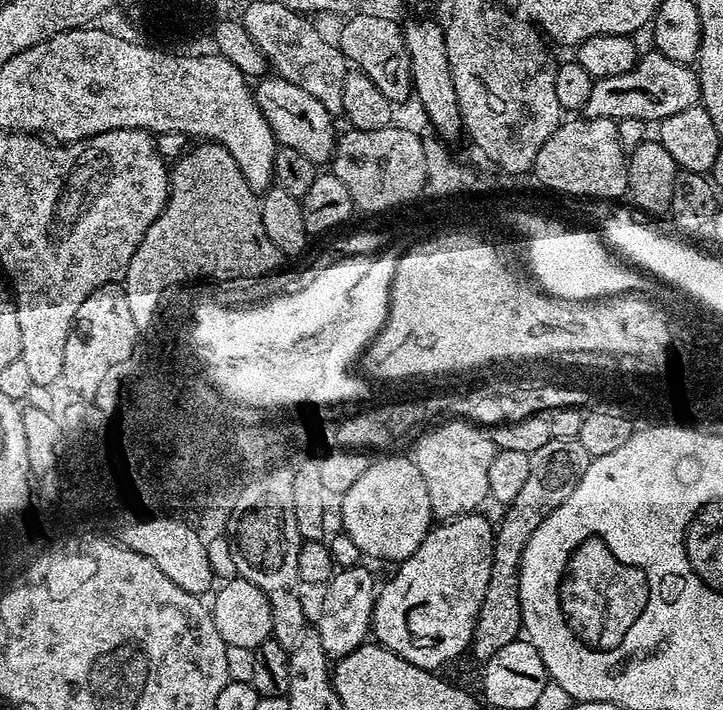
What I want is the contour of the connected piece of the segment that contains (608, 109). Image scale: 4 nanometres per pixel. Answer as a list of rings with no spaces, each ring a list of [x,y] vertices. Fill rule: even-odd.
[[[649,50],[645,56],[643,53],[637,59],[634,67],[626,70],[626,74],[593,79],[590,98],[586,98],[586,106],[582,112],[590,120],[607,118],[619,121],[634,118],[659,122],[670,118],[670,114],[678,114],[678,110],[686,110],[700,103],[699,75],[689,65],[679,64],[658,51]]]

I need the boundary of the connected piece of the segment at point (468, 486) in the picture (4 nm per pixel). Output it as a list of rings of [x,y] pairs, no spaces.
[[[452,418],[446,423],[437,423],[437,428],[429,430],[425,436],[420,436],[416,440],[416,449],[410,452],[410,459],[416,463],[418,470],[422,474],[424,483],[424,494],[427,507],[437,517],[437,521],[454,520],[457,516],[472,514],[485,499],[489,499],[490,493],[488,483],[490,482],[490,466],[494,462],[497,454],[496,443],[491,435],[483,427],[477,426],[465,419]]]

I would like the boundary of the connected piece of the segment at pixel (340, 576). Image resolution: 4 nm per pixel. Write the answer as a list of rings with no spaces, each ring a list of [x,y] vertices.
[[[359,564],[350,568],[339,569],[323,589],[324,596],[320,604],[316,631],[322,641],[322,648],[329,659],[337,660],[352,653],[358,645],[365,643],[371,629],[372,608],[376,601],[377,585],[374,576]]]

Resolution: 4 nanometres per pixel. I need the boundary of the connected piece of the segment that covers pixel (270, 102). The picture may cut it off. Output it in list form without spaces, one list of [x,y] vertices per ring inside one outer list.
[[[264,78],[259,81],[260,85],[255,85],[254,95],[256,104],[262,110],[270,130],[276,136],[277,145],[298,150],[298,154],[310,158],[318,166],[324,166],[331,161],[333,152],[336,151],[336,141],[338,131],[334,125],[334,117],[328,113],[326,106],[318,102],[306,90],[298,90],[290,82],[279,78]]]

